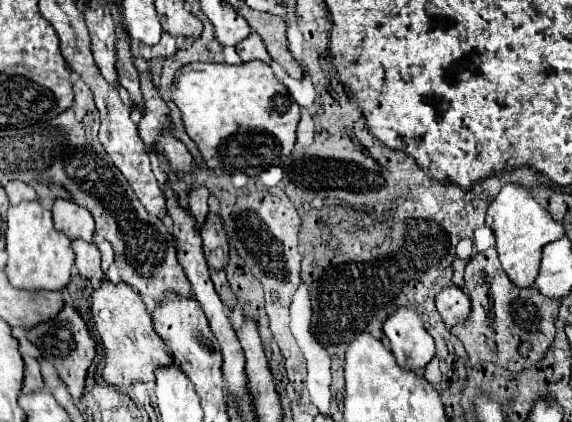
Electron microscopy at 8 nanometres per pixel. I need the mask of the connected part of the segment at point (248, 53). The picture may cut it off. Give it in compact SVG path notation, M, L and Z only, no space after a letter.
M250 32L248 38L244 38L242 42L236 44L236 52L240 54L242 62L250 62L250 60L262 60L266 64L272 62L270 54L266 52L266 46L262 42L262 38L256 32Z

